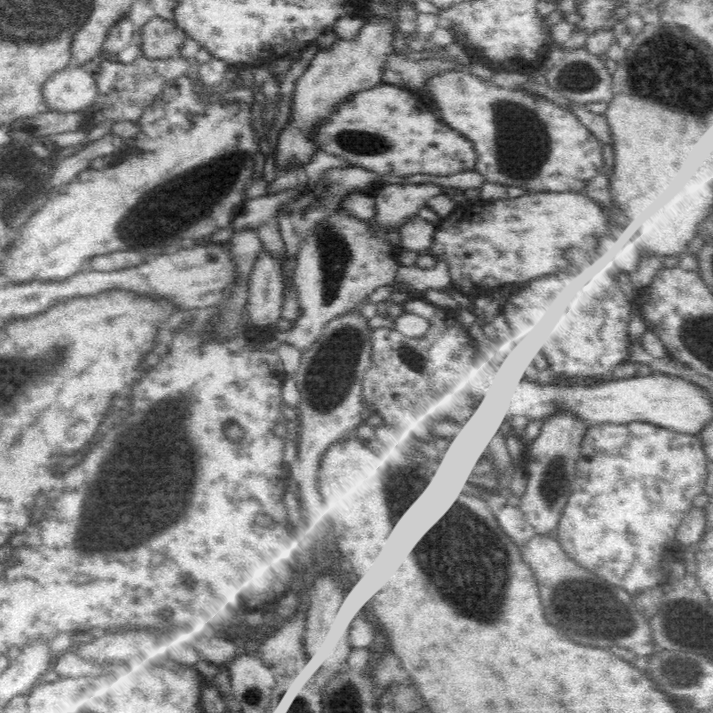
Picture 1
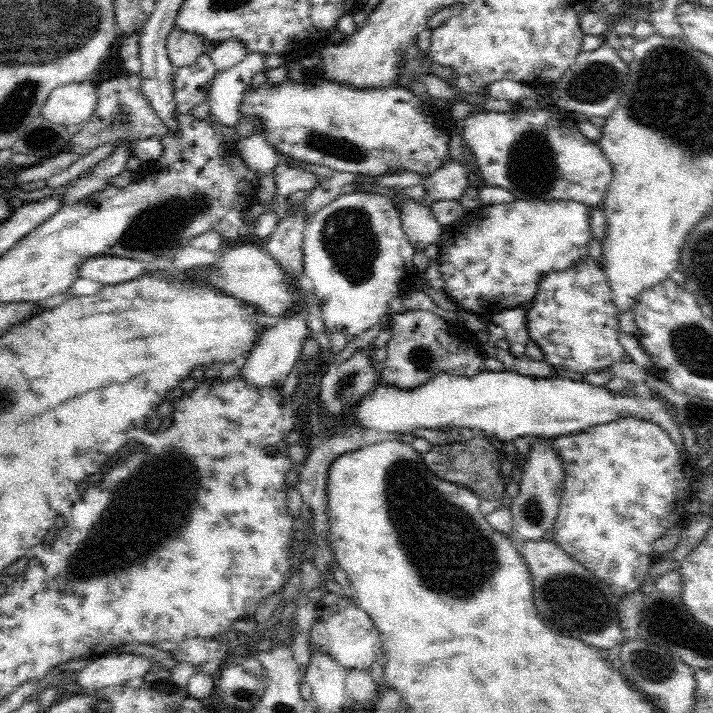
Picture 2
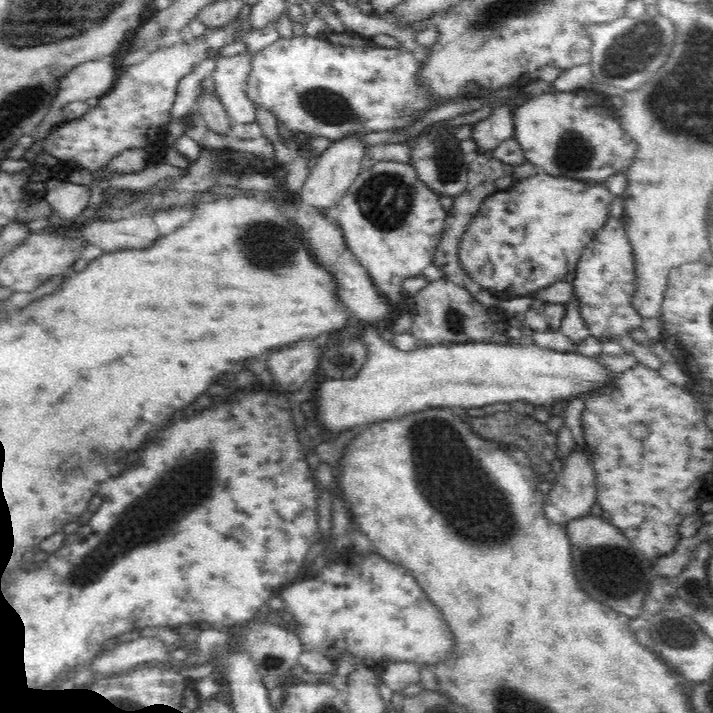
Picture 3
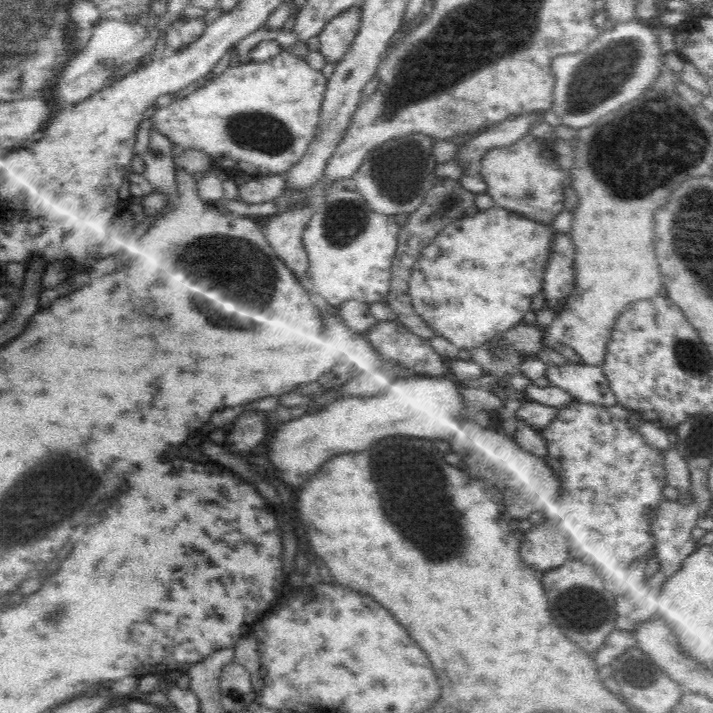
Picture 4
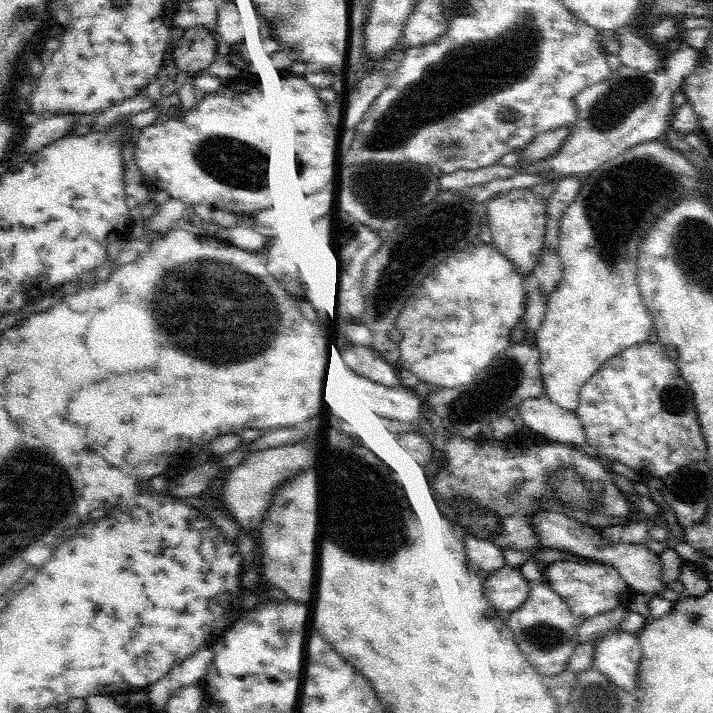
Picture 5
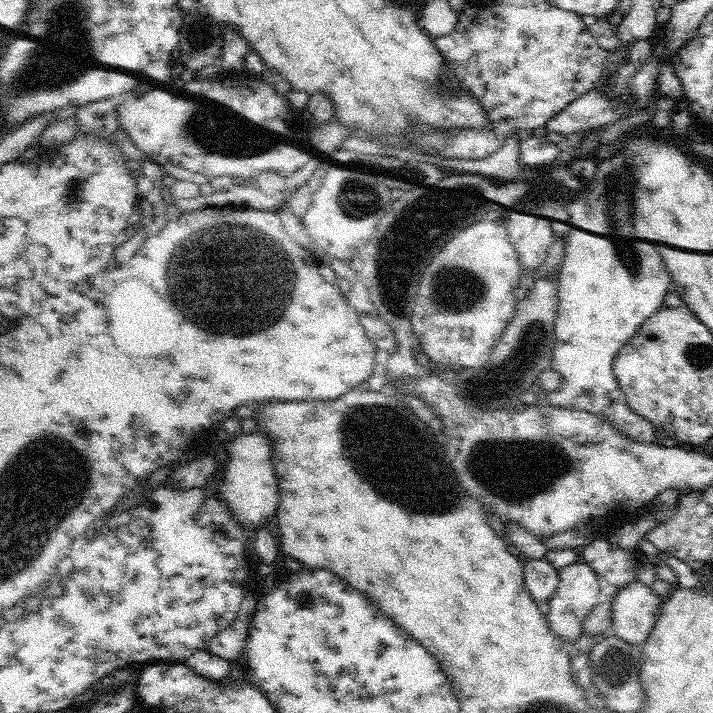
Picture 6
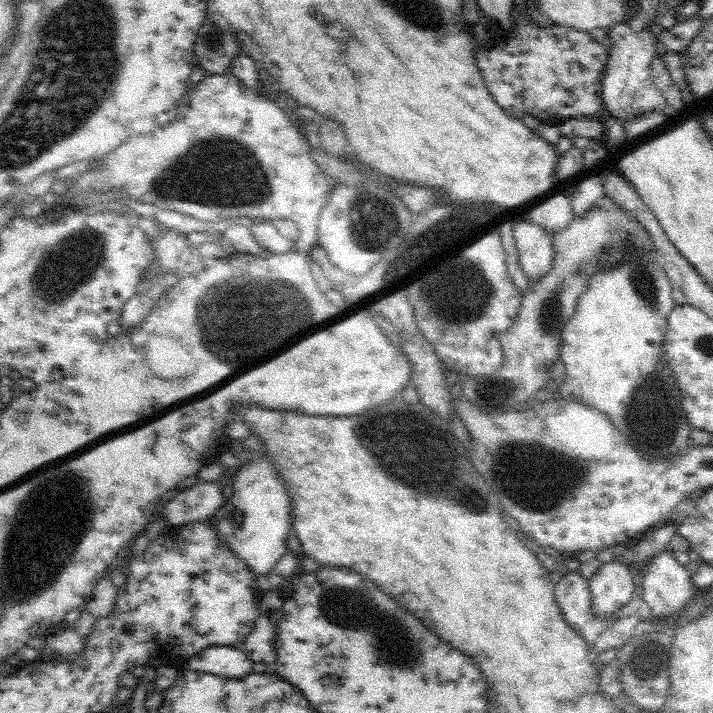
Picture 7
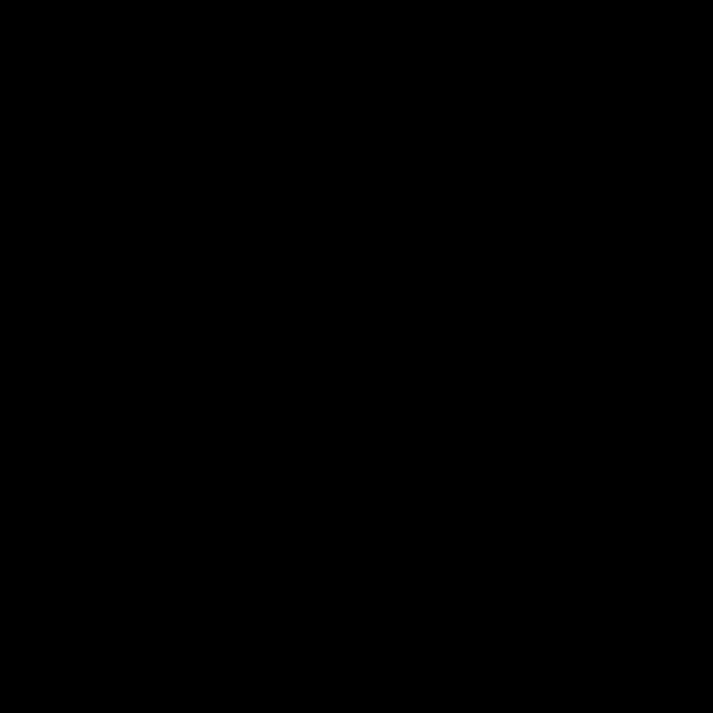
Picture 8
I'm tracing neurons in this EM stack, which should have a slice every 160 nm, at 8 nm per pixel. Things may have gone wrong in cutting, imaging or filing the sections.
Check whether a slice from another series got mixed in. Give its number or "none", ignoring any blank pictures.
none

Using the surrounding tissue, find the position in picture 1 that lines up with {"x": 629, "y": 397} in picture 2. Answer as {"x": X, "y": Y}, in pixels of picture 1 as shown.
{"x": 636, "y": 395}

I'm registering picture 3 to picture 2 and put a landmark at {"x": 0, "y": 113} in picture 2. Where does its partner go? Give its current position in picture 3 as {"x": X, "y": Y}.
{"x": 35, "y": 81}

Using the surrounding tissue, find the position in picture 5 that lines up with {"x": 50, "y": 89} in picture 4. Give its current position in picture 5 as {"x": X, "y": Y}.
{"x": 48, "y": 108}

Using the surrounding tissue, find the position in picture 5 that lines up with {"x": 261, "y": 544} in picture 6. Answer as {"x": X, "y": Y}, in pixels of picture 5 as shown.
{"x": 232, "y": 574}

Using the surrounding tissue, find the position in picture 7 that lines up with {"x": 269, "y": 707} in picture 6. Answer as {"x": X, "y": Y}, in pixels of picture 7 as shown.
{"x": 307, "y": 710}

